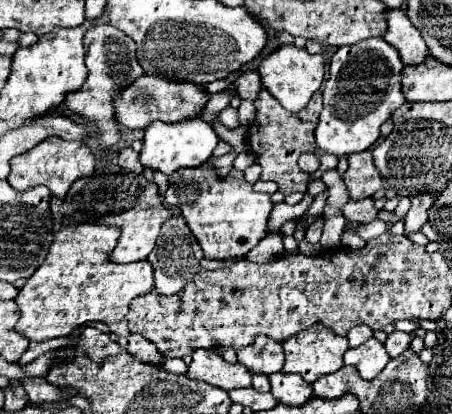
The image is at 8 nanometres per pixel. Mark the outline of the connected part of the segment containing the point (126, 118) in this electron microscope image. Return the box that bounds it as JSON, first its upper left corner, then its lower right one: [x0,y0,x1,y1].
[115,76,209,128]

